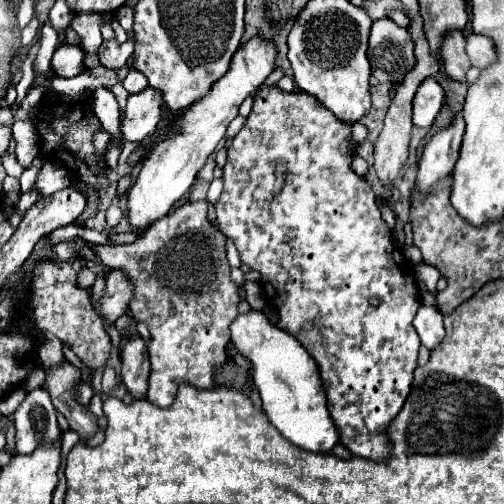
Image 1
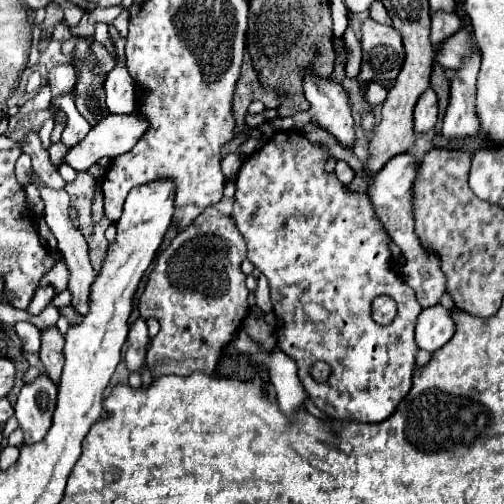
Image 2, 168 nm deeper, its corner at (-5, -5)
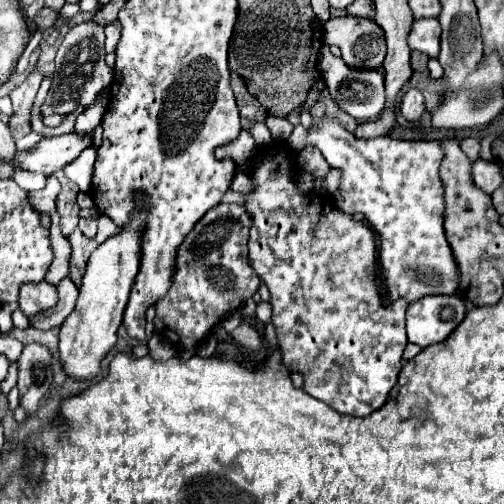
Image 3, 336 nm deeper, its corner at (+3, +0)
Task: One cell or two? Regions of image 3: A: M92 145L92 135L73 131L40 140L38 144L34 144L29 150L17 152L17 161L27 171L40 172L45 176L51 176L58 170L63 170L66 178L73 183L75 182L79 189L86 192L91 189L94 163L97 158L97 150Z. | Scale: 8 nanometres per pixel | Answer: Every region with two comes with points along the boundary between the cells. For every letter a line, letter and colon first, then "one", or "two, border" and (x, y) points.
A: two, border (91, 146), (83, 150), (63, 169)

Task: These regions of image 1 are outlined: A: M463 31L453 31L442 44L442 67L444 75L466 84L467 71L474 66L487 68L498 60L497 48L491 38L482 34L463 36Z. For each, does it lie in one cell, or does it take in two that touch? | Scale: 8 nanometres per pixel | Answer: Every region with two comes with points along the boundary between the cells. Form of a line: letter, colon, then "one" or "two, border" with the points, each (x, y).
A: two, border (466, 37), (465, 51), (472, 65)

